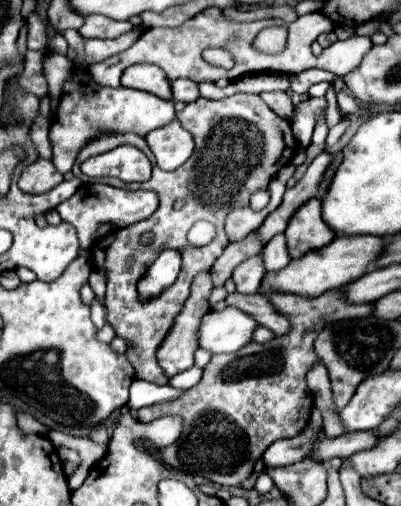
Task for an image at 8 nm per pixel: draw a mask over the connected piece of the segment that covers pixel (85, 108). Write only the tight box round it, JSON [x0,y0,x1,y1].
[49,28,175,174]

